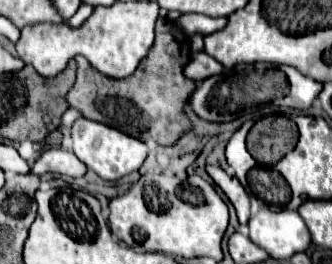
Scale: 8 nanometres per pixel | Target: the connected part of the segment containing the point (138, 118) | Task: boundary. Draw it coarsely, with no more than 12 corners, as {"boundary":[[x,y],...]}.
{"boundary":[[160,17],[134,75],[78,57],[68,93],[82,117],[174,145],[192,123],[190,47]]}

